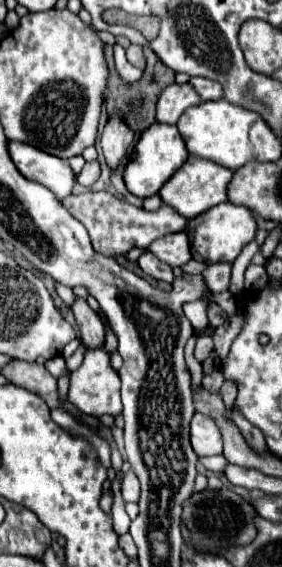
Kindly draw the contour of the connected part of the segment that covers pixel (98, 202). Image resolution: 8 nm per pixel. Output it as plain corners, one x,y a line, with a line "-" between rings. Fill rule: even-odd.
84,192
78,196
70,194
68,198
62,200
62,204
76,220
80,220
84,224
84,228
90,234
94,250
104,256
126,254
132,248
148,248
154,240
158,240
166,234
186,230
186,224
188,224
188,218
184,218
182,214
178,214
176,210
172,210
166,204
162,204
156,212
148,212
144,208
118,200
110,192

